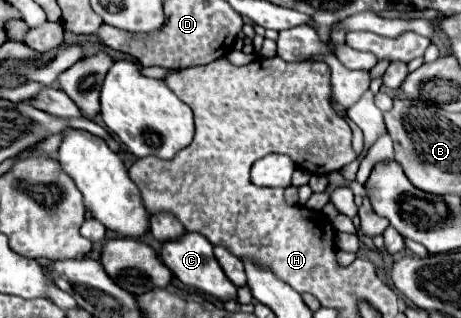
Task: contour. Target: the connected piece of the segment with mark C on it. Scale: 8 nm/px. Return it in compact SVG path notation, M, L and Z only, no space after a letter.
M185 232L177 240L163 242L161 260L185 286L211 294L223 302L229 298L237 298L237 288L227 280L227 276L223 276L223 270L219 268L219 262L213 256L213 246L205 236L195 234L195 232Z

